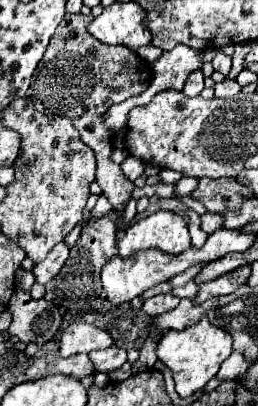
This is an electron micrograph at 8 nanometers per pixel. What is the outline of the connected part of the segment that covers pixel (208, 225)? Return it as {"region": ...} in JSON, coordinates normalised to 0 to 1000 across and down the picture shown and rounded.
{"region":[[[787,527],[779,532],[779,562],[802,571],[802,576],[826,576],[833,567],[857,567],[864,562],[864,532],[857,527]]]}

